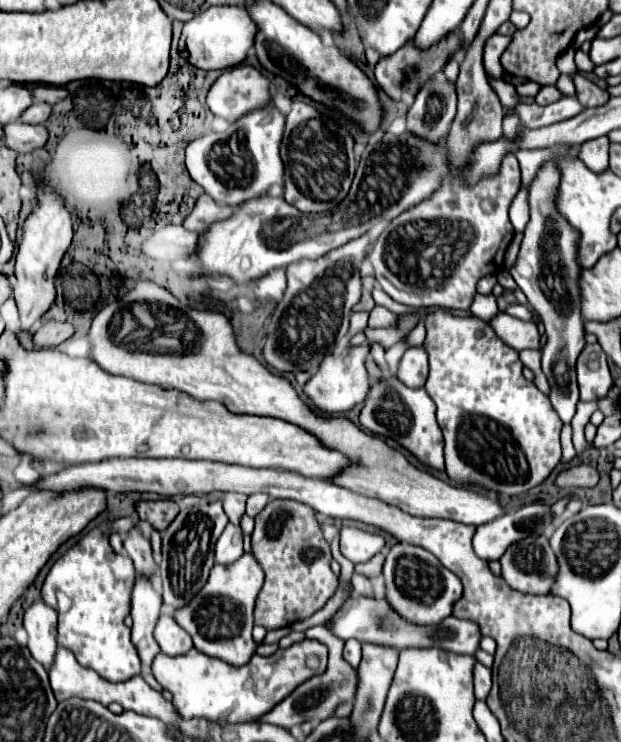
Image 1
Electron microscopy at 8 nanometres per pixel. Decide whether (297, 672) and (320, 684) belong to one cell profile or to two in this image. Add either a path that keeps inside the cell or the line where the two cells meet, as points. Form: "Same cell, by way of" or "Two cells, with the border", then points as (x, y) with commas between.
Two cells, with the border (258, 721), (259, 717), (266, 716), (268, 712), (271, 712), (301, 683), (323, 673), (327, 668), (327, 646), (316, 639), (306, 639), (303, 637)

